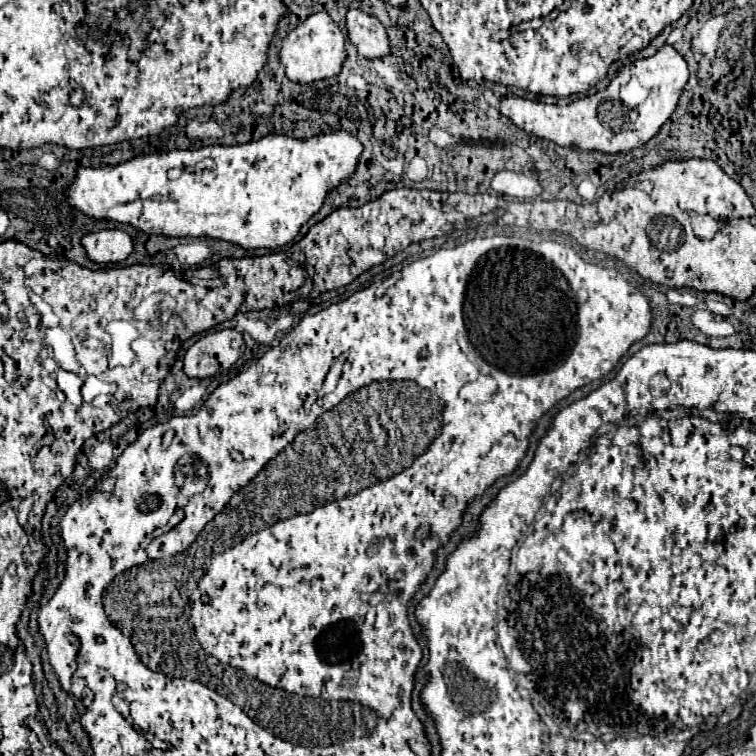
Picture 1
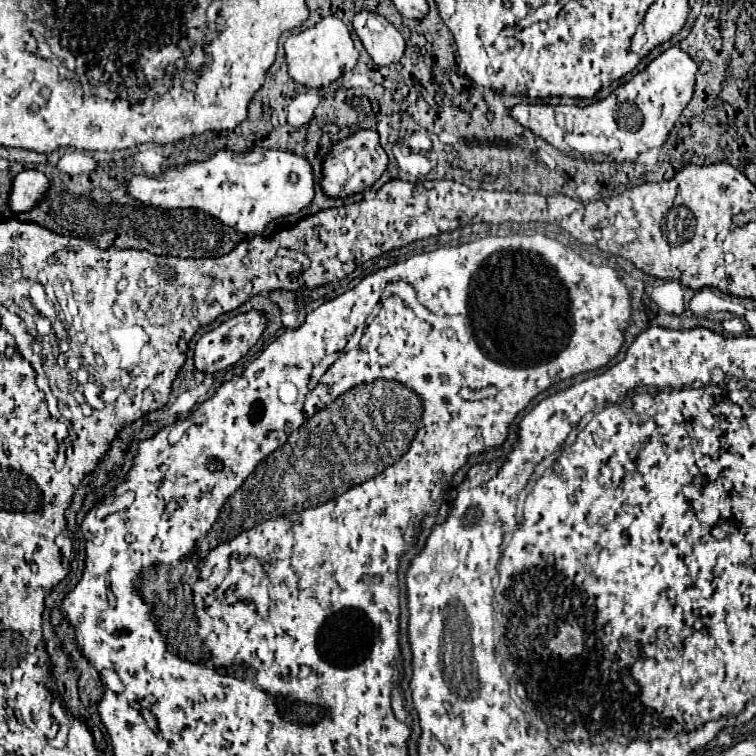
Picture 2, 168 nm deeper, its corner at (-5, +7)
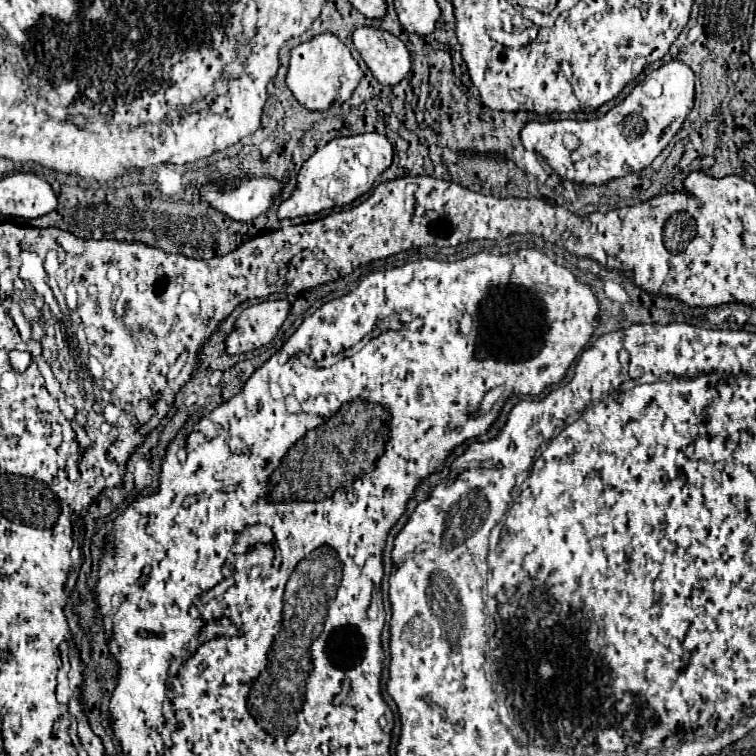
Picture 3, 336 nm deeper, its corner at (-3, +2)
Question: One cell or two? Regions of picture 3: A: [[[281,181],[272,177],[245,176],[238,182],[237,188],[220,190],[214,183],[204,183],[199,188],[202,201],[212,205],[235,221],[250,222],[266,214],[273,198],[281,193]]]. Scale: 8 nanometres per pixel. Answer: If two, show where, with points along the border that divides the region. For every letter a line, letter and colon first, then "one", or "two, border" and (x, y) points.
A: one

